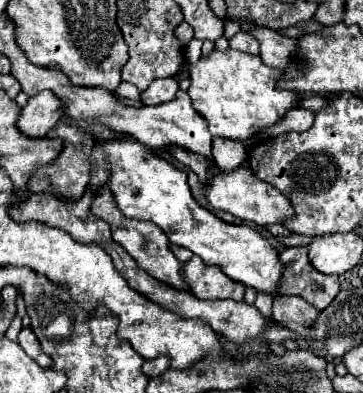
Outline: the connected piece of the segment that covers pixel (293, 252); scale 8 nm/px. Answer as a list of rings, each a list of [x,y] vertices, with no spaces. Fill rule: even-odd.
[[[287,248],[279,256],[285,262],[281,292],[301,296],[319,310],[325,310],[339,294],[339,278],[317,272],[307,258],[307,248]]]

